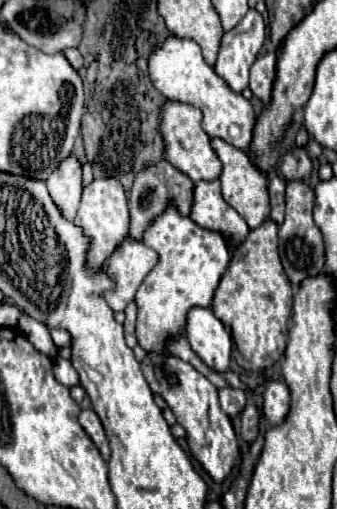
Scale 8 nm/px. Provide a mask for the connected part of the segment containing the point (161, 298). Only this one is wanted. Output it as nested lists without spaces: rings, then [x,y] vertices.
[[[173,206],[153,220],[143,242],[159,252],[159,264],[145,276],[135,296],[139,306],[137,340],[147,352],[165,352],[163,342],[183,332],[189,308],[211,306],[213,292],[231,260],[231,246],[225,234],[205,230],[191,218],[181,218]]]

